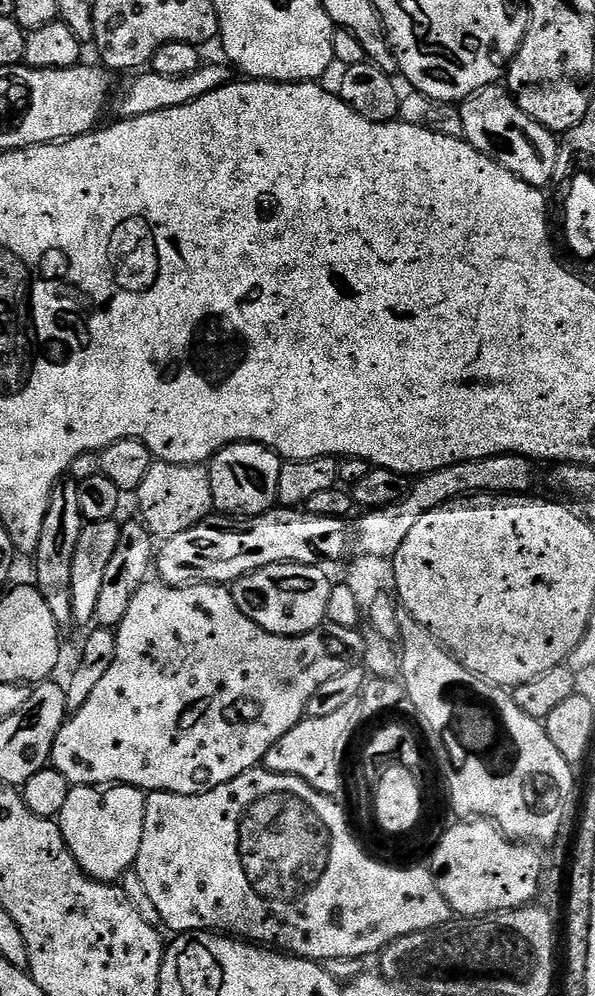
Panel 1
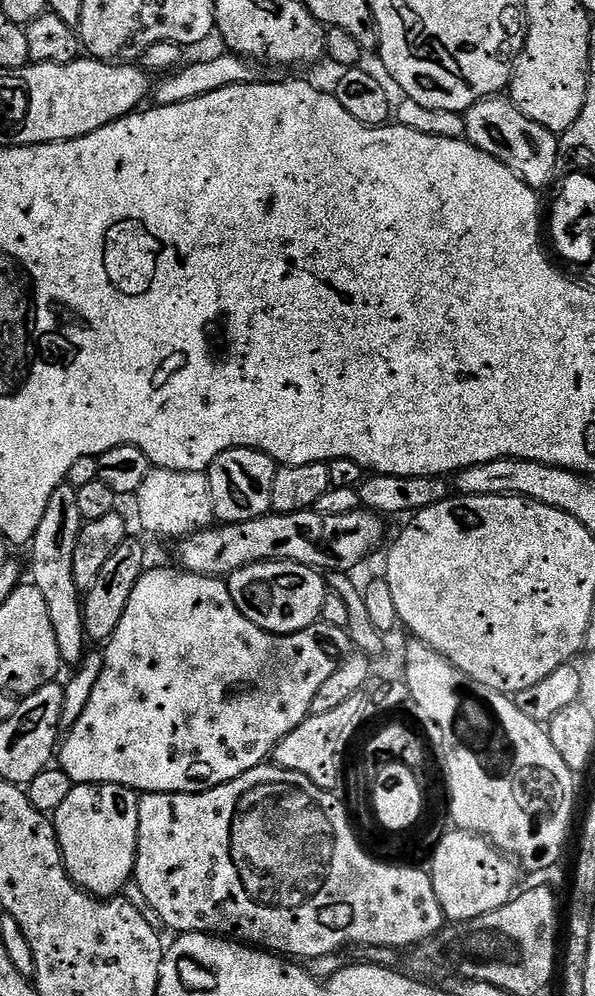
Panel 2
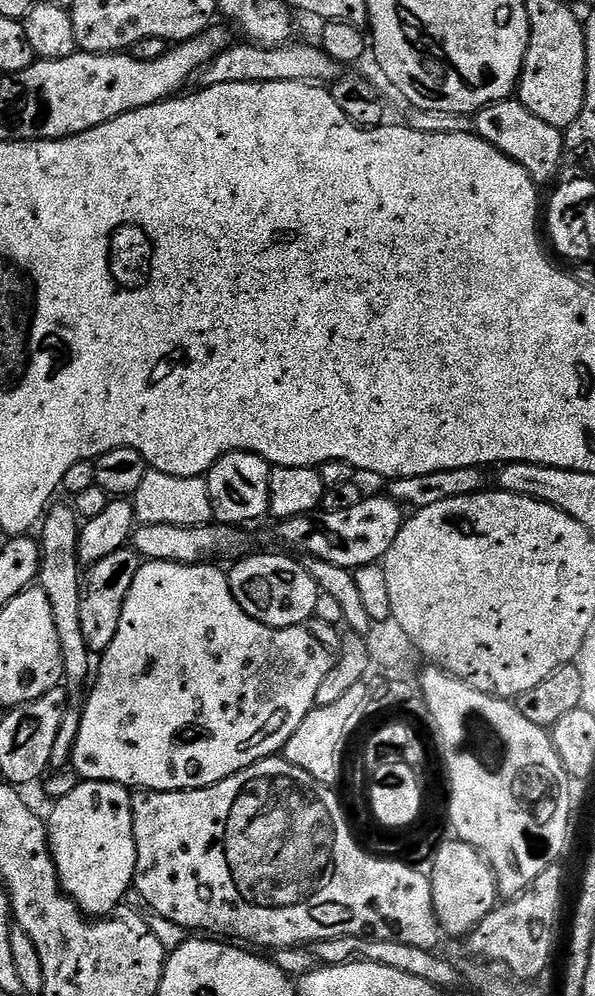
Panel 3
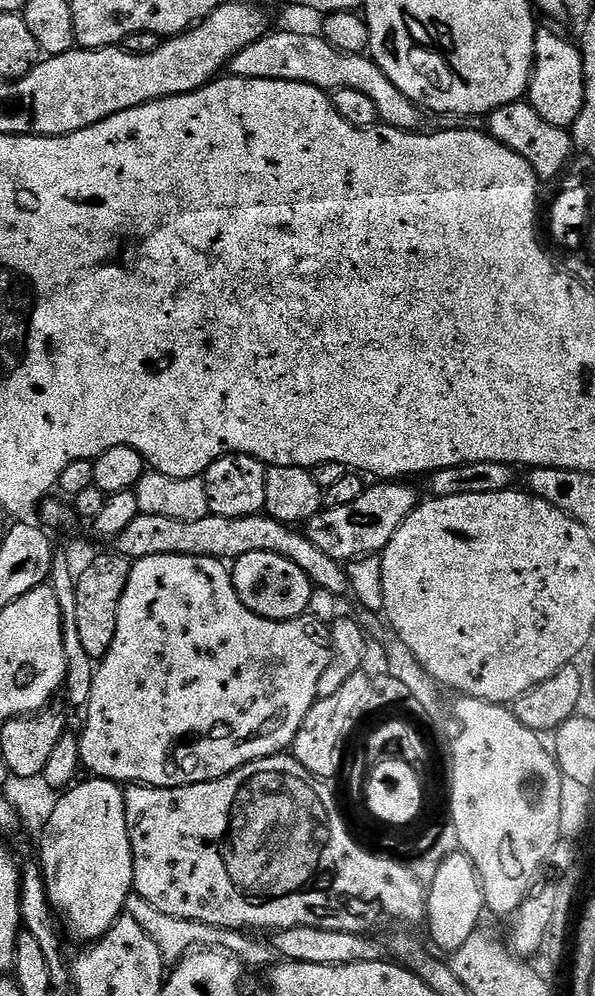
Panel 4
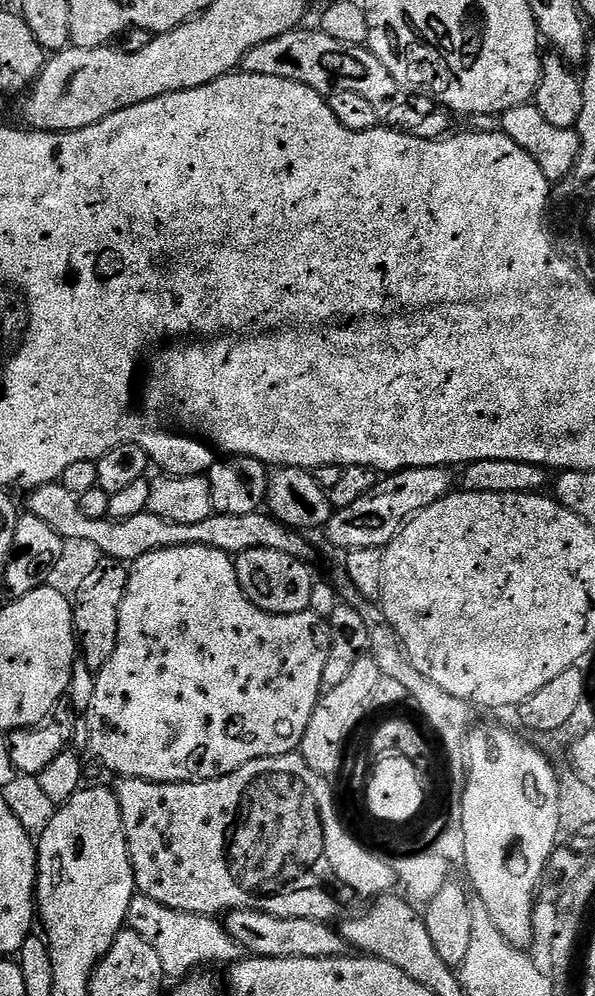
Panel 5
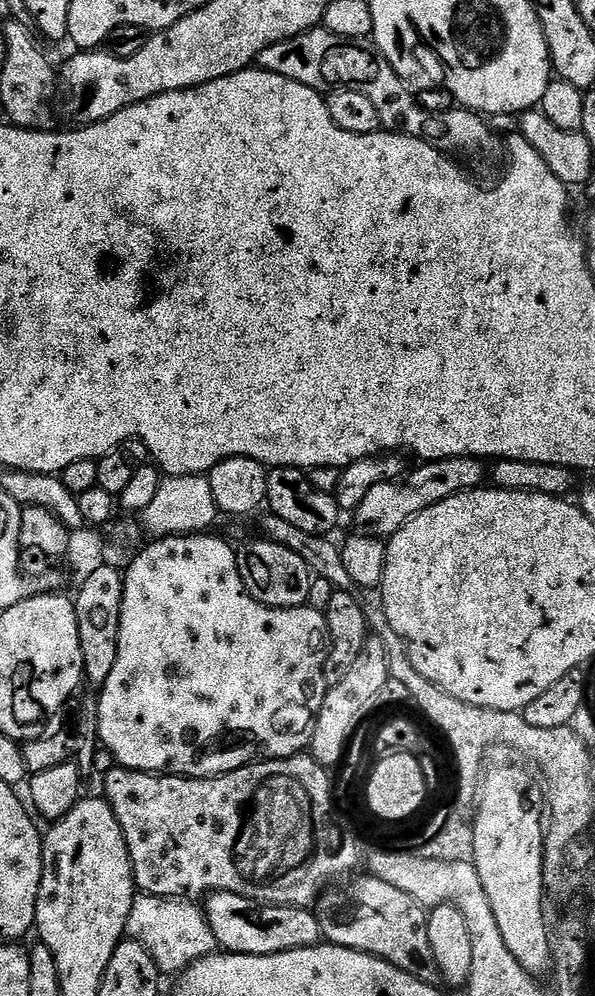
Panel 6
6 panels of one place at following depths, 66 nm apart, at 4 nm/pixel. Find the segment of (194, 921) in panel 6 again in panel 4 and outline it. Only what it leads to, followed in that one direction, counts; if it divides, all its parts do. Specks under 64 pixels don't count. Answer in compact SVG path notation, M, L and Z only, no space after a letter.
M133 891L127 896L125 904L125 913L130 915L144 930L150 935L152 941L162 953L165 963L176 964L184 958L189 952L199 948L223 948L225 951L231 952L239 957L245 967L251 968L273 968L285 961L284 955L271 941L256 942L247 936L243 931L237 929L212 927L209 924L196 923L193 920L173 918L168 914L164 914L160 910L156 910L154 906L150 906L150 902L146 902L141 895Z

